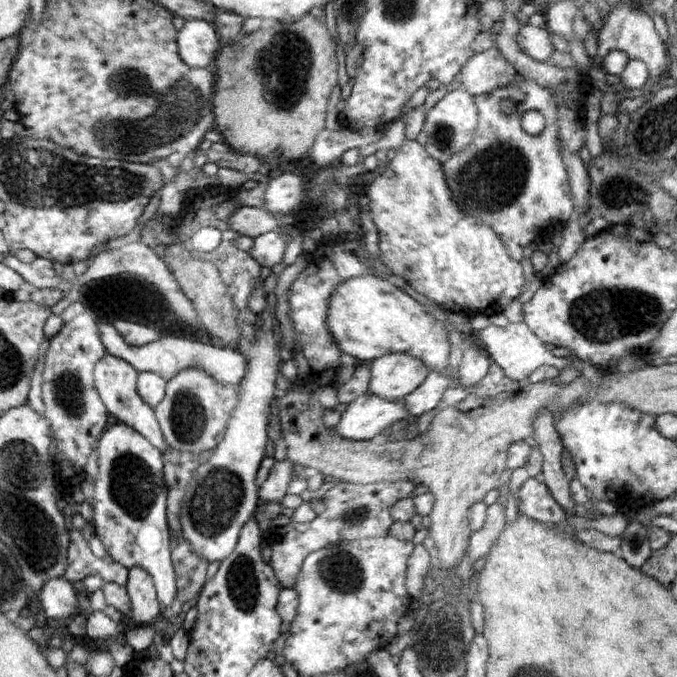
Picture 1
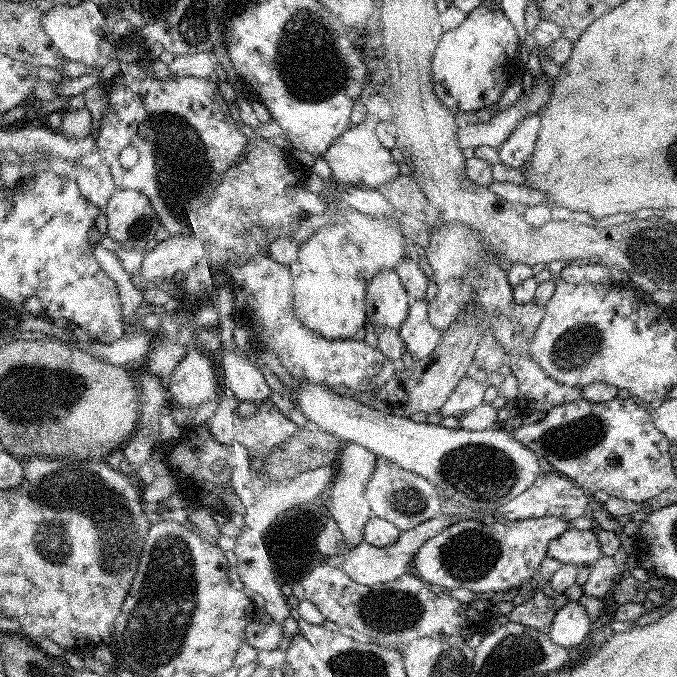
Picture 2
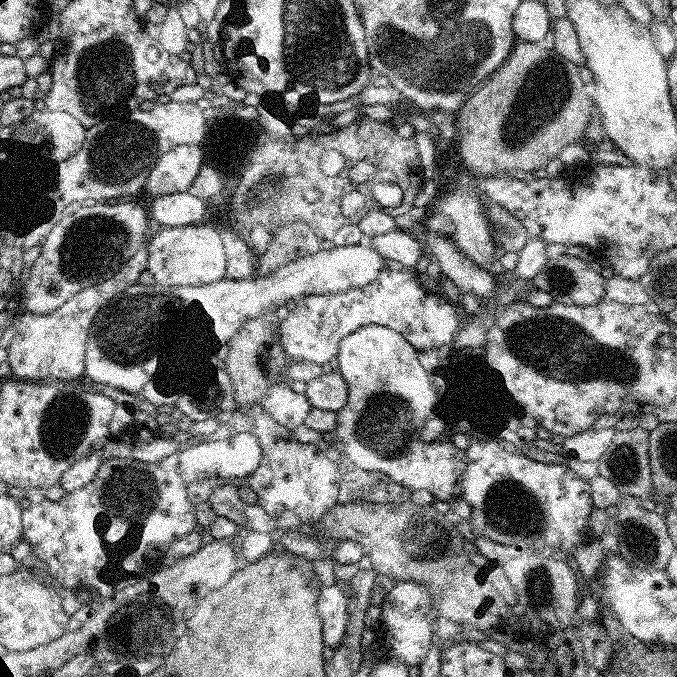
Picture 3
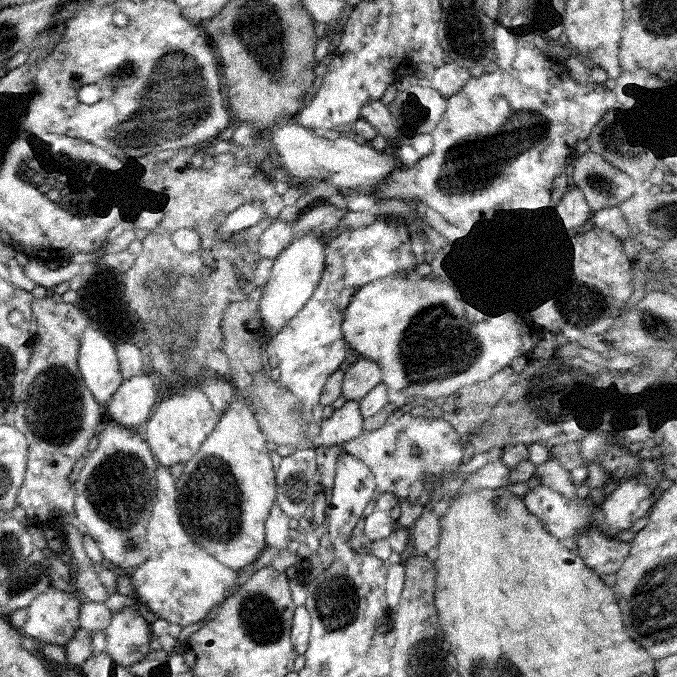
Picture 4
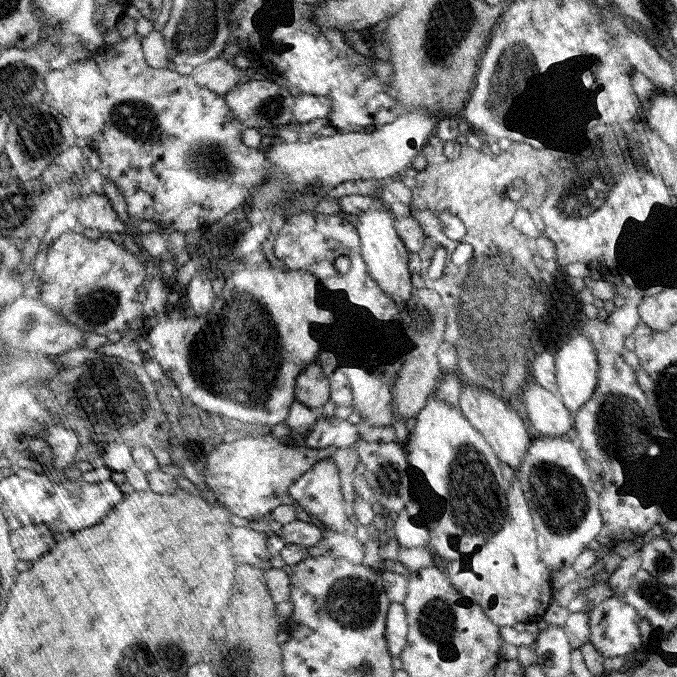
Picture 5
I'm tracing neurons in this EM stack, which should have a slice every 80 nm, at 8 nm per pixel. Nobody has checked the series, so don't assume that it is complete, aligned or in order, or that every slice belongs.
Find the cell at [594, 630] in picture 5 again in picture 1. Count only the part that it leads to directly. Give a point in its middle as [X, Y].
[59, 599]

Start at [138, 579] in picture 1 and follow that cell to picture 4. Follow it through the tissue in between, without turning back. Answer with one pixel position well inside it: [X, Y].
[126, 634]

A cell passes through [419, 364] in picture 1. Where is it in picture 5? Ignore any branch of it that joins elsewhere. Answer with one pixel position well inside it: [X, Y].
[309, 385]

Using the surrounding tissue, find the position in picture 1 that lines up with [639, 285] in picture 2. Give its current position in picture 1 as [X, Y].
[403, 624]

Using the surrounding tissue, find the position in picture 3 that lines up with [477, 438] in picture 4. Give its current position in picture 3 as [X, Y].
[345, 516]

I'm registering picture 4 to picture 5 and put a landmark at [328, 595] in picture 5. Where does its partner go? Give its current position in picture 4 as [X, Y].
[353, 596]

